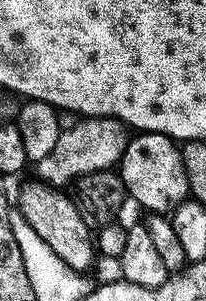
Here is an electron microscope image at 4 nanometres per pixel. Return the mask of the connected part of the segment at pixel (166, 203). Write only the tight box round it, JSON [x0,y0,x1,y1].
[120,131,190,213]

